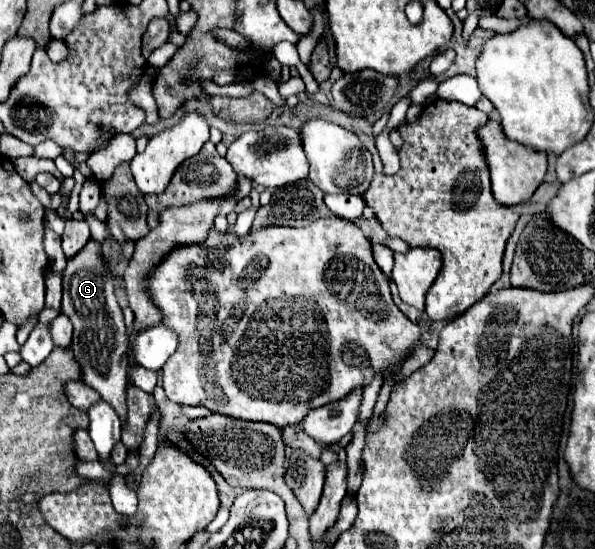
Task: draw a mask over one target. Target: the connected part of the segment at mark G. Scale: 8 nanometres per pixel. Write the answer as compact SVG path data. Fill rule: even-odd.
M88 242L74 258L68 260L64 270L64 298L62 314L66 314L74 326L74 338L70 350L82 368L82 380L92 386L104 400L108 400L126 420L126 384L128 384L128 332L124 332L124 316L114 296L112 278L106 278L106 266L96 242Z

